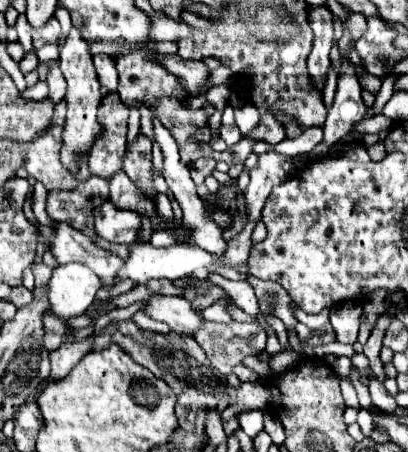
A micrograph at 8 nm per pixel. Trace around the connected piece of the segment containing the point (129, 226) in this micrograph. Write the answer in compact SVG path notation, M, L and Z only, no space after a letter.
M104 202L100 208L96 208L94 218L98 236L116 244L134 244L142 228L142 220L136 212L118 210L110 202Z

